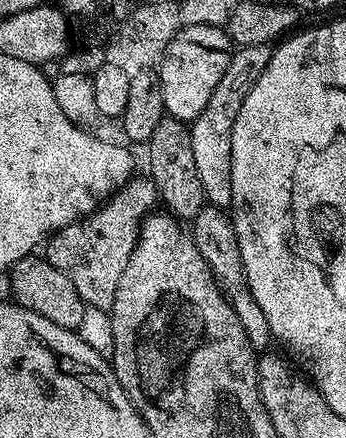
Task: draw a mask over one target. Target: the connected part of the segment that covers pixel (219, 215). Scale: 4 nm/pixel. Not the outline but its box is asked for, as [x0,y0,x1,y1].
[191,203,274,350]

